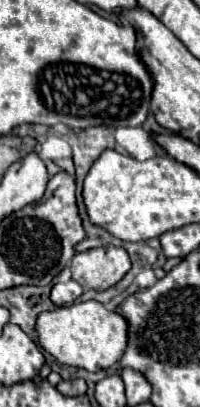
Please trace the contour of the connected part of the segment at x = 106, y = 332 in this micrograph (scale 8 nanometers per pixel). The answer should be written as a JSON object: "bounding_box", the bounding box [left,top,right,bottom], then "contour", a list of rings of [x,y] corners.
{"bounding_box":[36,300,128,372],"contour":[[[94,300],[40,312],[36,320],[38,344],[48,354],[52,354],[60,364],[86,368],[90,372],[106,370],[120,360],[120,354],[124,354],[124,346],[128,342],[126,328],[128,324],[124,318],[120,318],[118,312],[110,312]]]}

